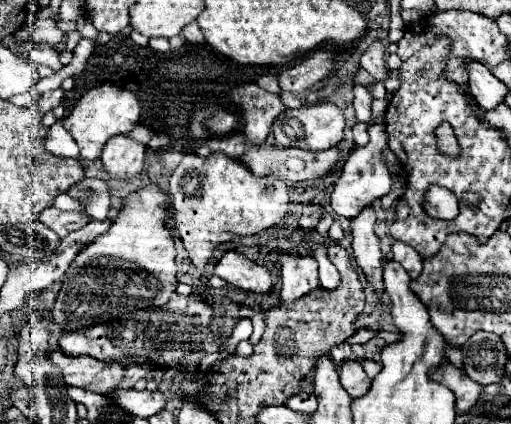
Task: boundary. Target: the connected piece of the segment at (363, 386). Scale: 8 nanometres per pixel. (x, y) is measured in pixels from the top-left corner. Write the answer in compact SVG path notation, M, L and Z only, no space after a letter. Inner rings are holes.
M344 361L340 365L340 383L350 397L362 397L370 389L370 379L358 361Z

